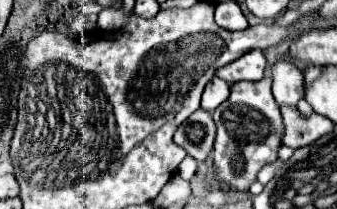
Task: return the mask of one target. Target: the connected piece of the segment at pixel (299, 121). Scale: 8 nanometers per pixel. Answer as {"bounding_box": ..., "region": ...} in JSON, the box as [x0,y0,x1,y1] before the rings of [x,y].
{"bounding_box":[281,107,321,149],"region":[[[295,107],[283,109],[281,115],[283,115],[283,125],[285,125],[285,133],[281,137],[283,145],[291,149],[299,149],[317,139],[317,119],[321,119],[319,115],[313,113],[309,117],[303,117]]]}

